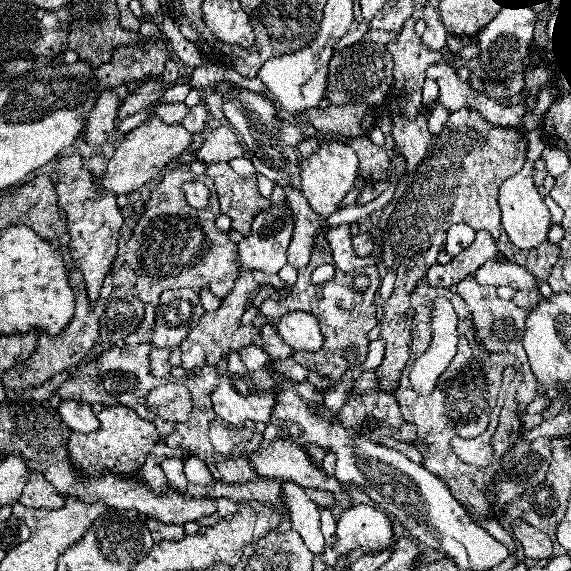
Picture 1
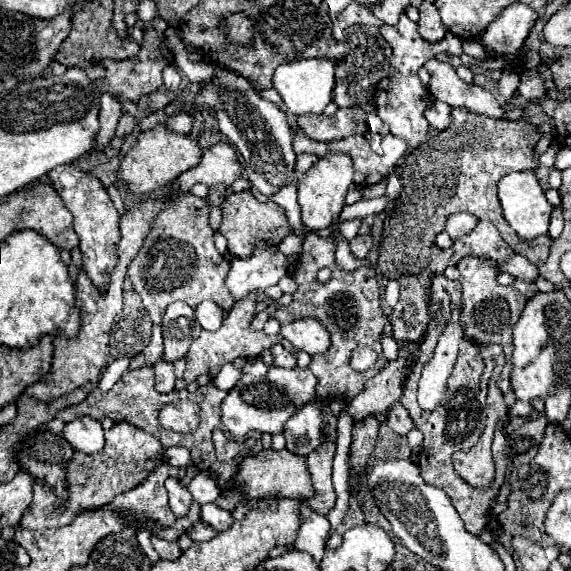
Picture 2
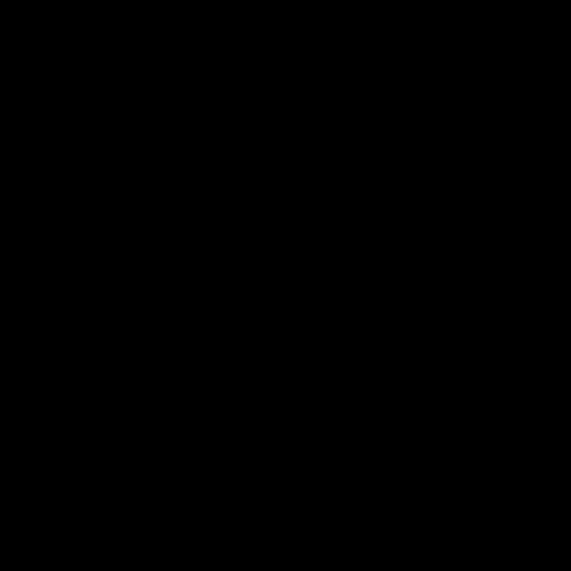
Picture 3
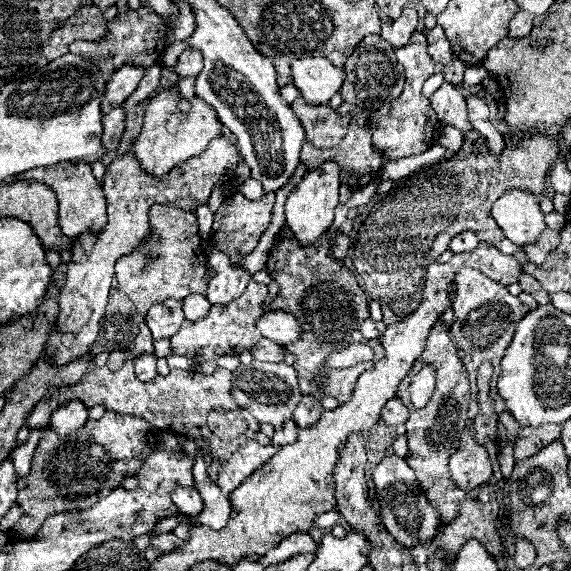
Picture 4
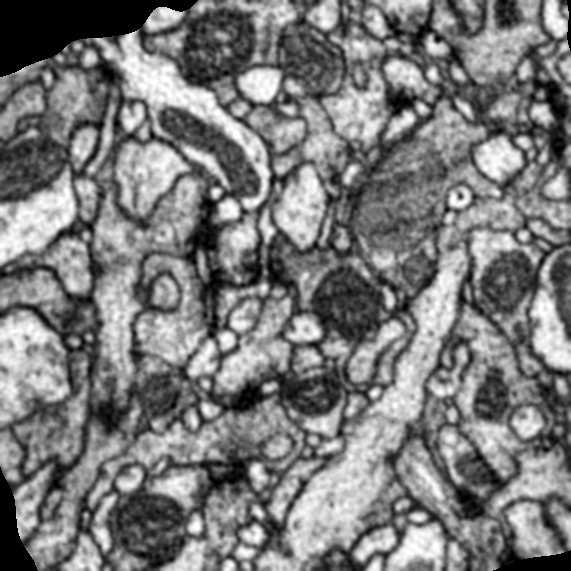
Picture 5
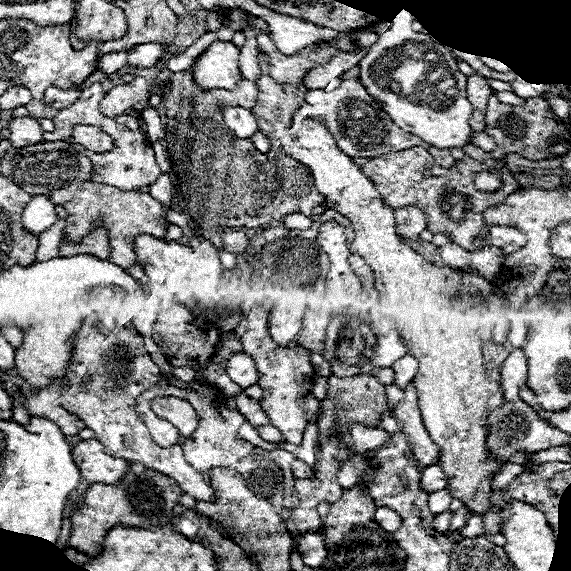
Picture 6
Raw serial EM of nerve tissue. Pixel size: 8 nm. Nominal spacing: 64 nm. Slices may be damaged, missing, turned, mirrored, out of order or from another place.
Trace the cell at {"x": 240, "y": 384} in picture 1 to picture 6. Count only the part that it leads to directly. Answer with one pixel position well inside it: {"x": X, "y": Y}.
{"x": 357, "y": 343}

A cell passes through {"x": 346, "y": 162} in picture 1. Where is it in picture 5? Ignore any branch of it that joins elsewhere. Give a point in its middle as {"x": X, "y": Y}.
{"x": 299, "y": 213}

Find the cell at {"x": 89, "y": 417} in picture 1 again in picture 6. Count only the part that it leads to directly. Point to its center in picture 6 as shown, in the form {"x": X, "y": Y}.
{"x": 312, "y": 546}

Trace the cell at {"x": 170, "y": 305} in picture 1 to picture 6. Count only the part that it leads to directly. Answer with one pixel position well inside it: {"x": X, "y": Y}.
{"x": 254, "y": 413}

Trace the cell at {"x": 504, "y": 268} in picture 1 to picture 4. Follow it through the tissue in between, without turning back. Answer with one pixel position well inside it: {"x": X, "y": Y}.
{"x": 530, "y": 285}

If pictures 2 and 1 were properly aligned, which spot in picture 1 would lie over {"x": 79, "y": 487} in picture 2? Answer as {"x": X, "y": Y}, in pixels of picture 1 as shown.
{"x": 75, "y": 468}

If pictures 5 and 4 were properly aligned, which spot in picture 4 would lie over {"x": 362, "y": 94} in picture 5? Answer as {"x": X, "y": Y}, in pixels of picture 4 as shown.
{"x": 408, "y": 116}

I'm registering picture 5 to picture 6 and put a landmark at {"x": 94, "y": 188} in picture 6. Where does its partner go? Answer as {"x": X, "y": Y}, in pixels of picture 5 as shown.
{"x": 320, "y": 107}

